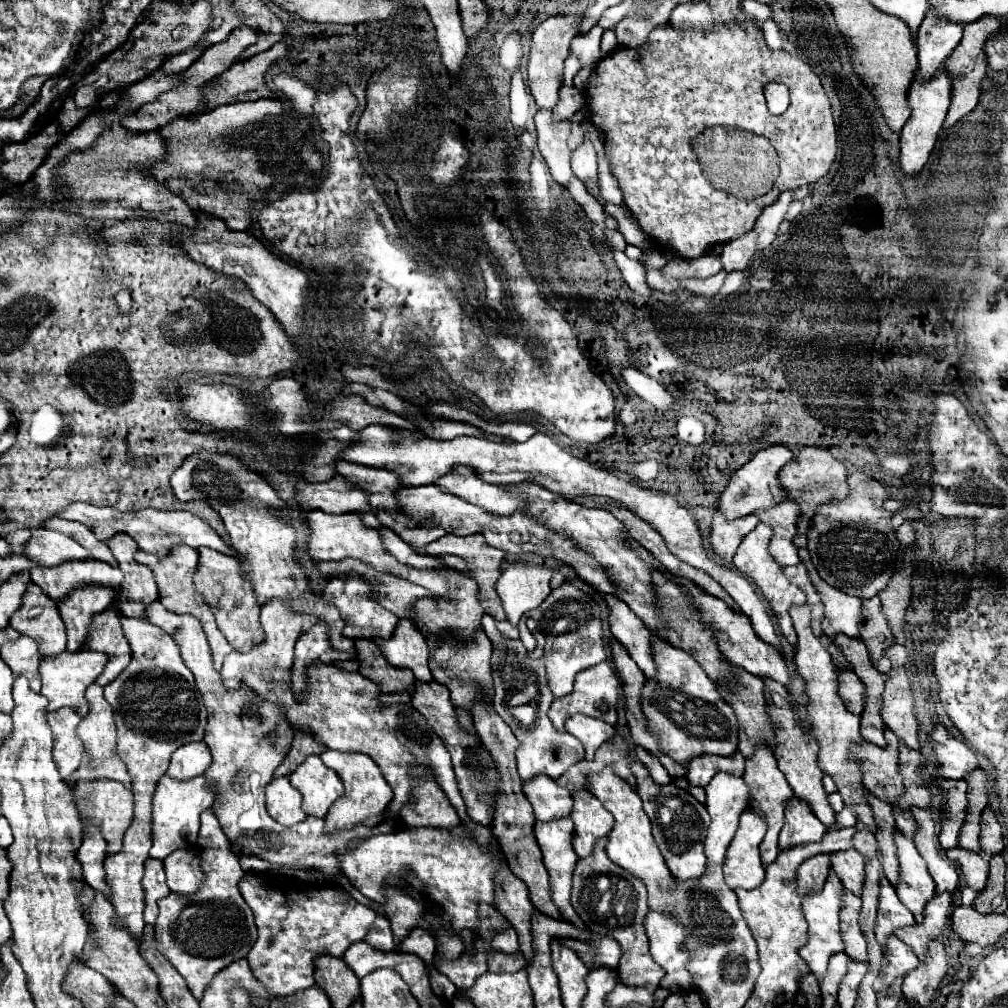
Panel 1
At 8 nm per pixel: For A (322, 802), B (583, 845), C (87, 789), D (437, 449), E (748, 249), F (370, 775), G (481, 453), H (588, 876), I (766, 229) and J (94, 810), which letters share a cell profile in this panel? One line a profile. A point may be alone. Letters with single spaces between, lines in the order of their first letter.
A
B
C J
D G
E
F
H
I

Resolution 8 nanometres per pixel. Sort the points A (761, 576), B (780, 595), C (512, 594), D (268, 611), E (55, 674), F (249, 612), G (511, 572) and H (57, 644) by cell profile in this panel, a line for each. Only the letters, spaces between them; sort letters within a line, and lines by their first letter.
A B
C G
D
E
F
H

